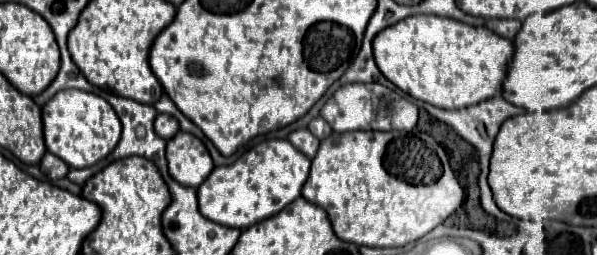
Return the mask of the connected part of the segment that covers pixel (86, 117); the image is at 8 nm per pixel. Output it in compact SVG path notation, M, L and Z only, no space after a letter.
M65 89L59 91L49 103L41 109L43 115L43 137L49 153L63 159L69 167L83 169L91 167L103 157L107 157L121 137L121 121L113 107L99 95L81 91L81 89Z

